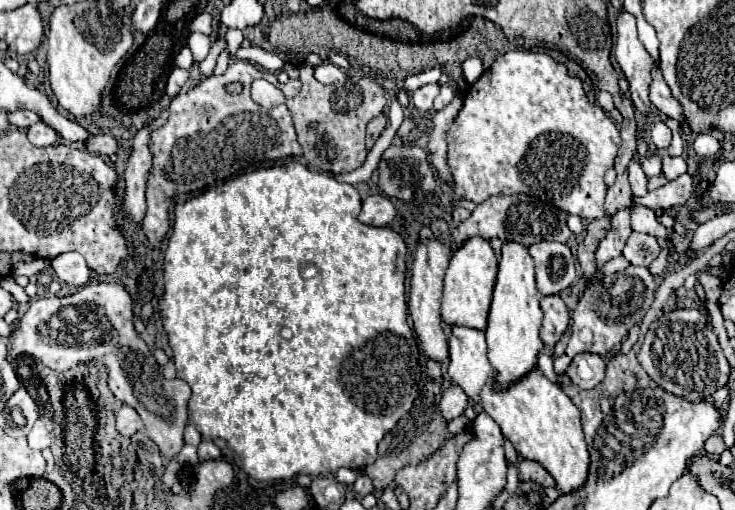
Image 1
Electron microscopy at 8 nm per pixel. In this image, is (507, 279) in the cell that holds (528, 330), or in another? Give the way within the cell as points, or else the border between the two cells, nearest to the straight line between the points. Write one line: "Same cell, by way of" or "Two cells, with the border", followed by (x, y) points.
Same cell, by way of (521, 298)

